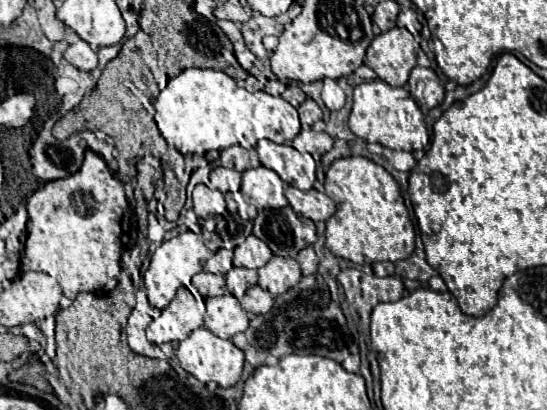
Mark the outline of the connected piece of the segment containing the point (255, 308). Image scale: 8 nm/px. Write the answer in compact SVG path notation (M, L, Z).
M254 285L254 287L250 287L246 291L246 295L240 299L240 303L250 313L268 313L272 309L272 305L274 305L274 299L270 297L268 291Z

